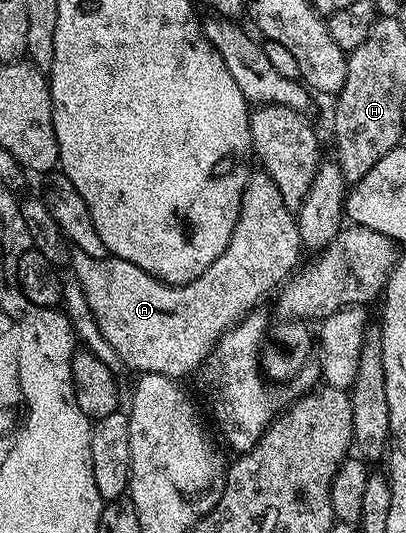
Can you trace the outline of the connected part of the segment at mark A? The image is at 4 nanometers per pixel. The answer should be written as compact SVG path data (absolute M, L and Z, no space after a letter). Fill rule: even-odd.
M256 173L249 177L242 192L240 223L234 228L230 244L226 244L226 252L222 252L222 256L218 256L218 260L214 260L214 264L210 264L210 268L206 268L206 272L202 272L198 280L187 282L185 286L169 286L121 258L99 258L87 255L82 250L71 251L71 277L82 288L86 304L90 304L90 312L106 340L108 350L116 353L130 369L140 374L161 374L177 380L183 379L183 374L188 374L191 370L192 373L199 371L224 331L249 311L255 311L259 305L257 303L297 269L296 261L302 255L297 215L282 200L278 184L274 184L268 174Z

